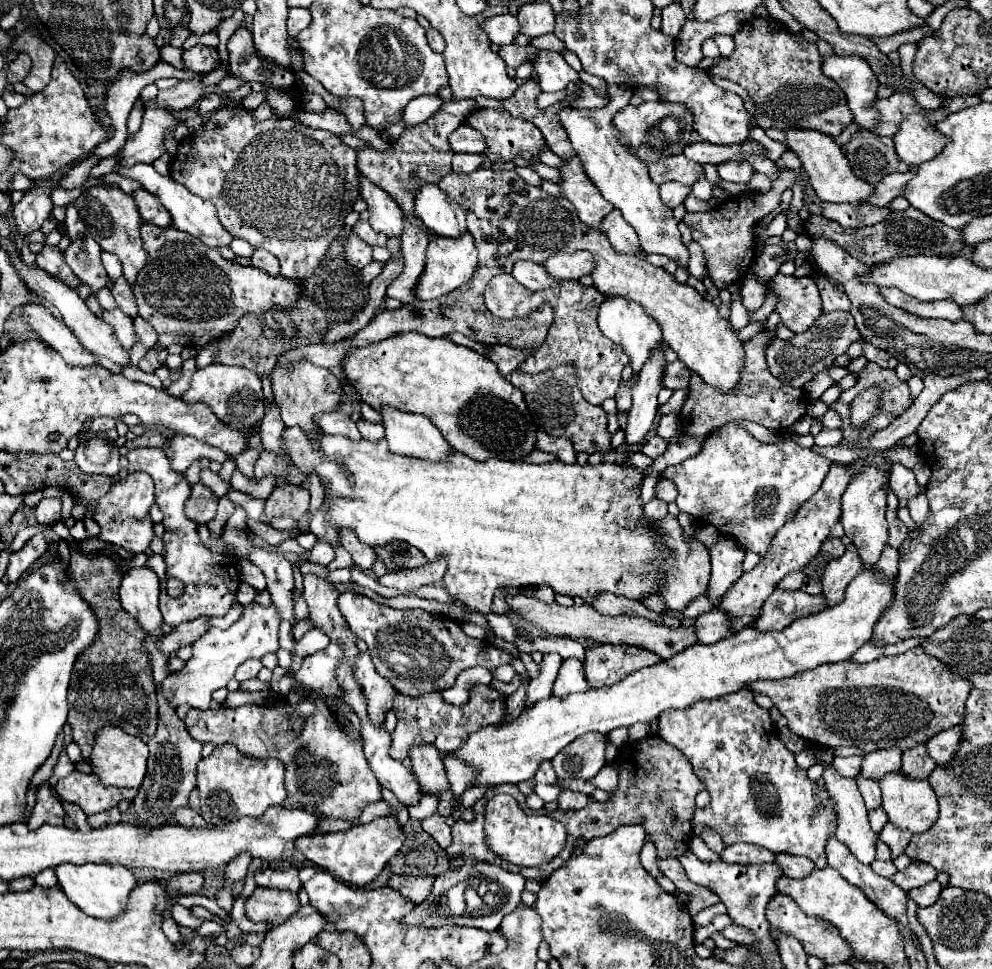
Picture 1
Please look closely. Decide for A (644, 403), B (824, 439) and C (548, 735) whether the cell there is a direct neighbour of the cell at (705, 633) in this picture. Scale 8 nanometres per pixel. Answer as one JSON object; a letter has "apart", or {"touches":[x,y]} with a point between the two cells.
{"A":"apart","B":"apart","C":{"touches":[712,643]}}

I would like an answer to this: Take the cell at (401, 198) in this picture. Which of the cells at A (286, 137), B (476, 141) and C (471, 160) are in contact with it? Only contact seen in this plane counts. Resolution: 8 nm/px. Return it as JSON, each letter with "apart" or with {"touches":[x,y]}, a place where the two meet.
{"A":{"touches":[357,164]},"B":{"touches":[449,136]},"C":{"touches":[451,162]}}

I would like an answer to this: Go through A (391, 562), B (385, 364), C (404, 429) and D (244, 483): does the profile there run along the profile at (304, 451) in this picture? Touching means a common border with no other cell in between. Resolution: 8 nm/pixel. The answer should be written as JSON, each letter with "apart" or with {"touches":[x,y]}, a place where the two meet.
{"A":{"touches":[404,542]},"B":{"touches":[485,460]},"C":{"touches":[415,457]},"D":{"touches":[267,474]}}

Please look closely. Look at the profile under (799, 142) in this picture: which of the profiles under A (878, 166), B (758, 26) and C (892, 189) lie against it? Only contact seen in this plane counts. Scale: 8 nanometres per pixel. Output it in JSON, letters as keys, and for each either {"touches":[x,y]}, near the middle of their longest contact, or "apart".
{"A":{"touches":[851,168]},"B":{"touches":[812,129]},"C":{"touches":[871,196]}}

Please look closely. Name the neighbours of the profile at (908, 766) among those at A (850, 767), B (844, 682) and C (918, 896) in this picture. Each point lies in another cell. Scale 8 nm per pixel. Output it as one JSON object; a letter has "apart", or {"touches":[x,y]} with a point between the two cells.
{"A":"apart","B":{"touches":[914,747]},"C":"apart"}

